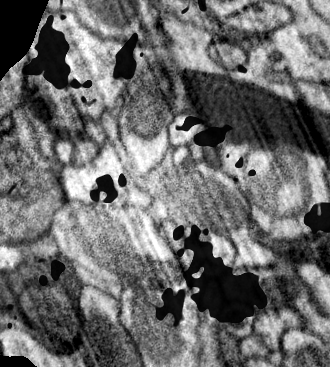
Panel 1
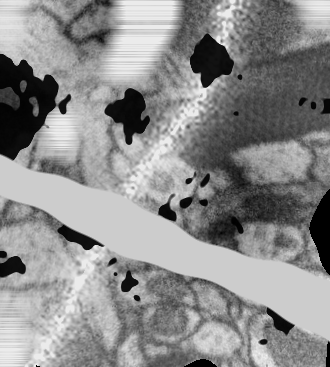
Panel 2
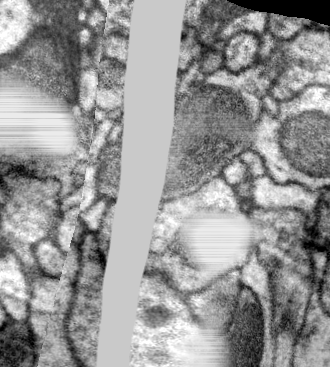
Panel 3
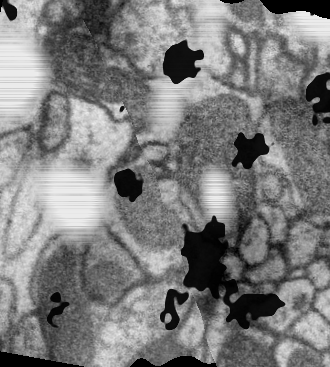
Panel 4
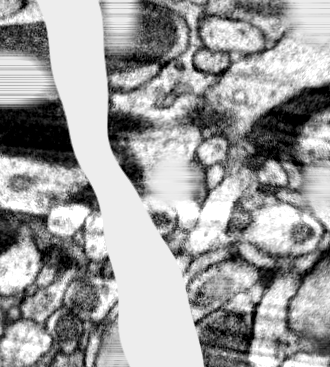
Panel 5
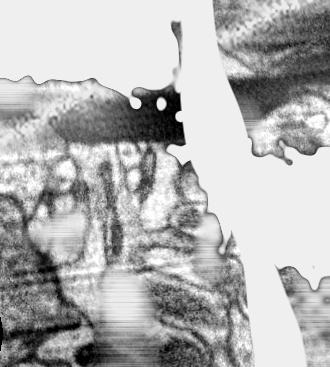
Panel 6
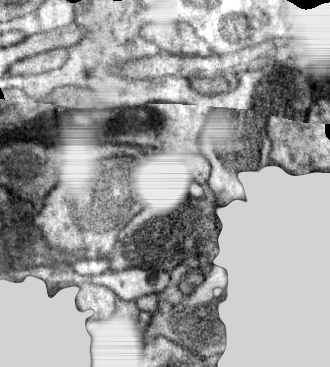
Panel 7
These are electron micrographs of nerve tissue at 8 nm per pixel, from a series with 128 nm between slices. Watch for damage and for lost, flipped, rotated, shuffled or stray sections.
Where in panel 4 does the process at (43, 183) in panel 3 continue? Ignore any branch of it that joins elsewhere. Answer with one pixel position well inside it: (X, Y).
(303, 240)

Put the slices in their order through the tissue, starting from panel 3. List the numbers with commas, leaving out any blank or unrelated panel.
3, 4, 7, 1, 6, 5, 2

